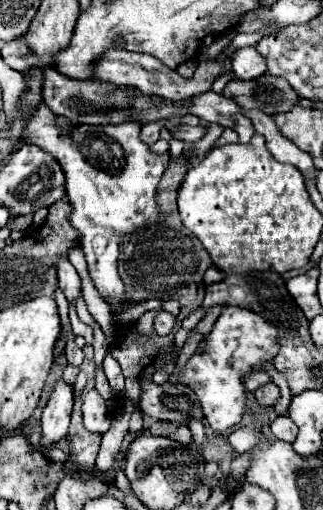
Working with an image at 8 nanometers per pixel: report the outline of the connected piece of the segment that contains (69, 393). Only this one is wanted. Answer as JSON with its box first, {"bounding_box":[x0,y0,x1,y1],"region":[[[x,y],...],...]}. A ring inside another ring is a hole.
{"bounding_box":[41,379,73,447],"region":[[[57,379],[41,417],[41,427],[43,427],[41,443],[45,447],[55,445],[59,439],[67,435],[71,411],[73,411],[73,389],[67,381]]]}

